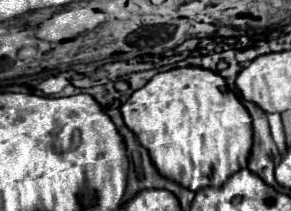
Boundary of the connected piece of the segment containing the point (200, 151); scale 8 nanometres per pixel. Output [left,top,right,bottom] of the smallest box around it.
[120,67,252,191]

